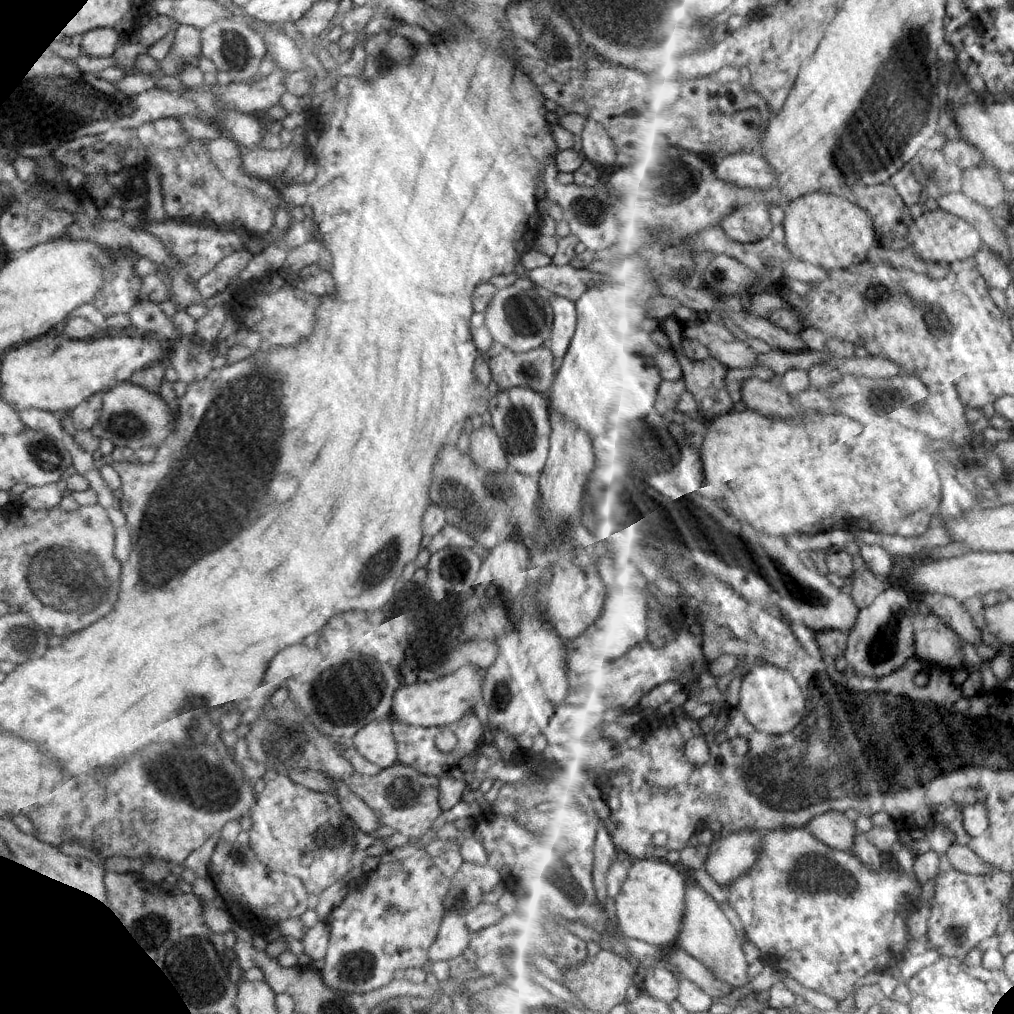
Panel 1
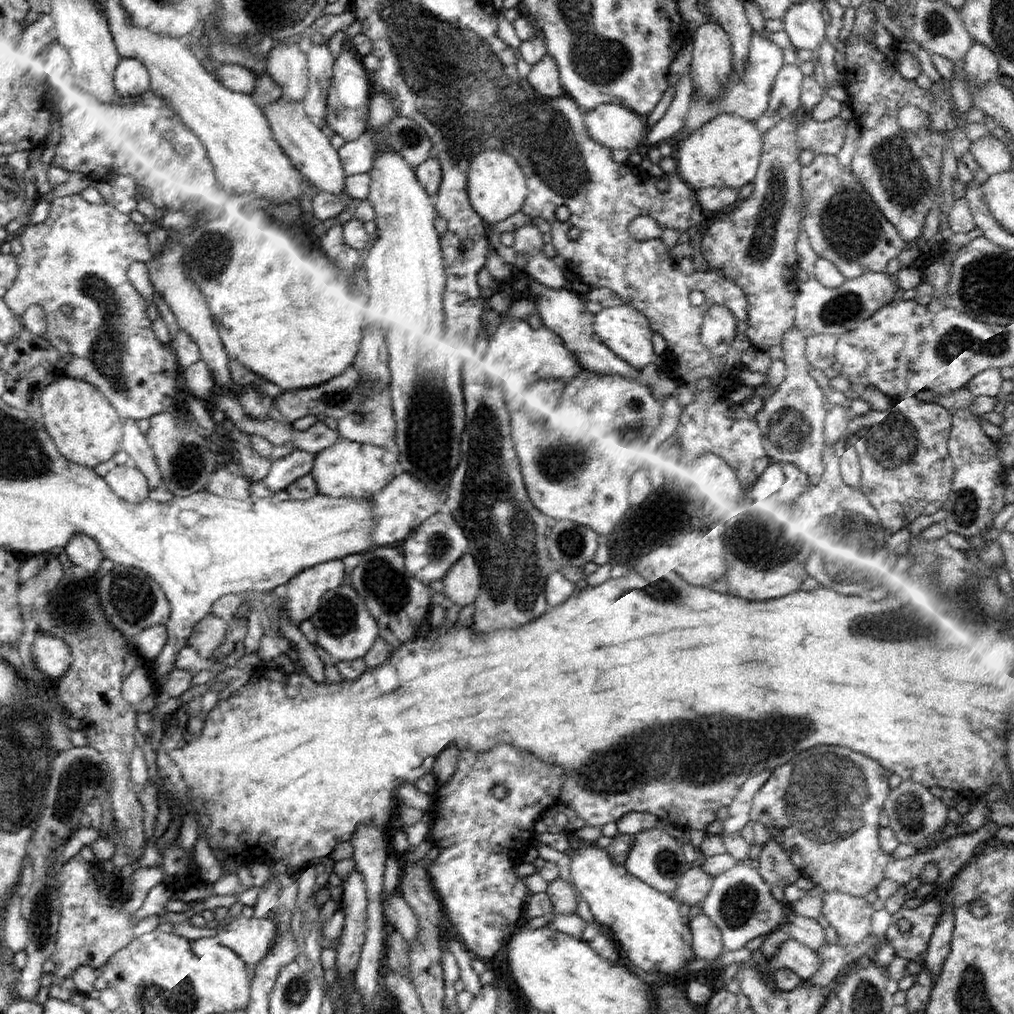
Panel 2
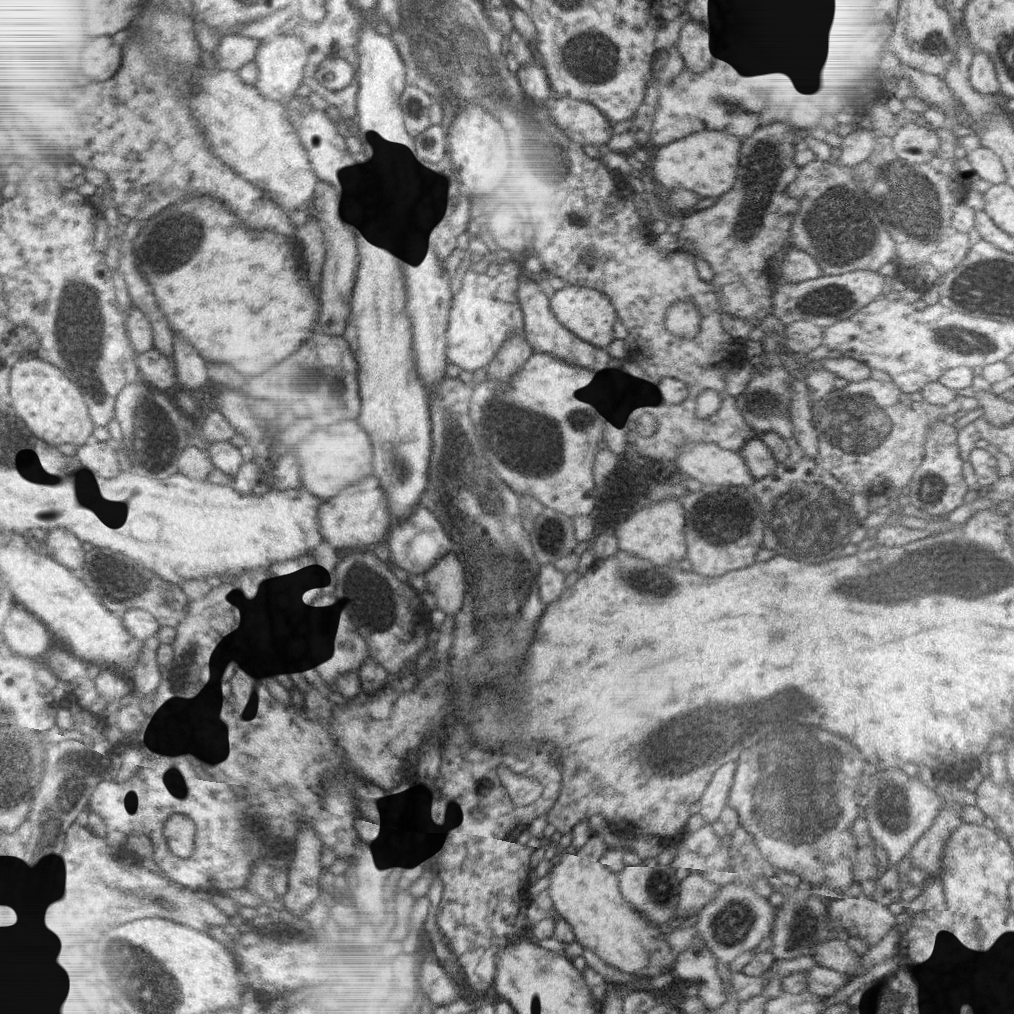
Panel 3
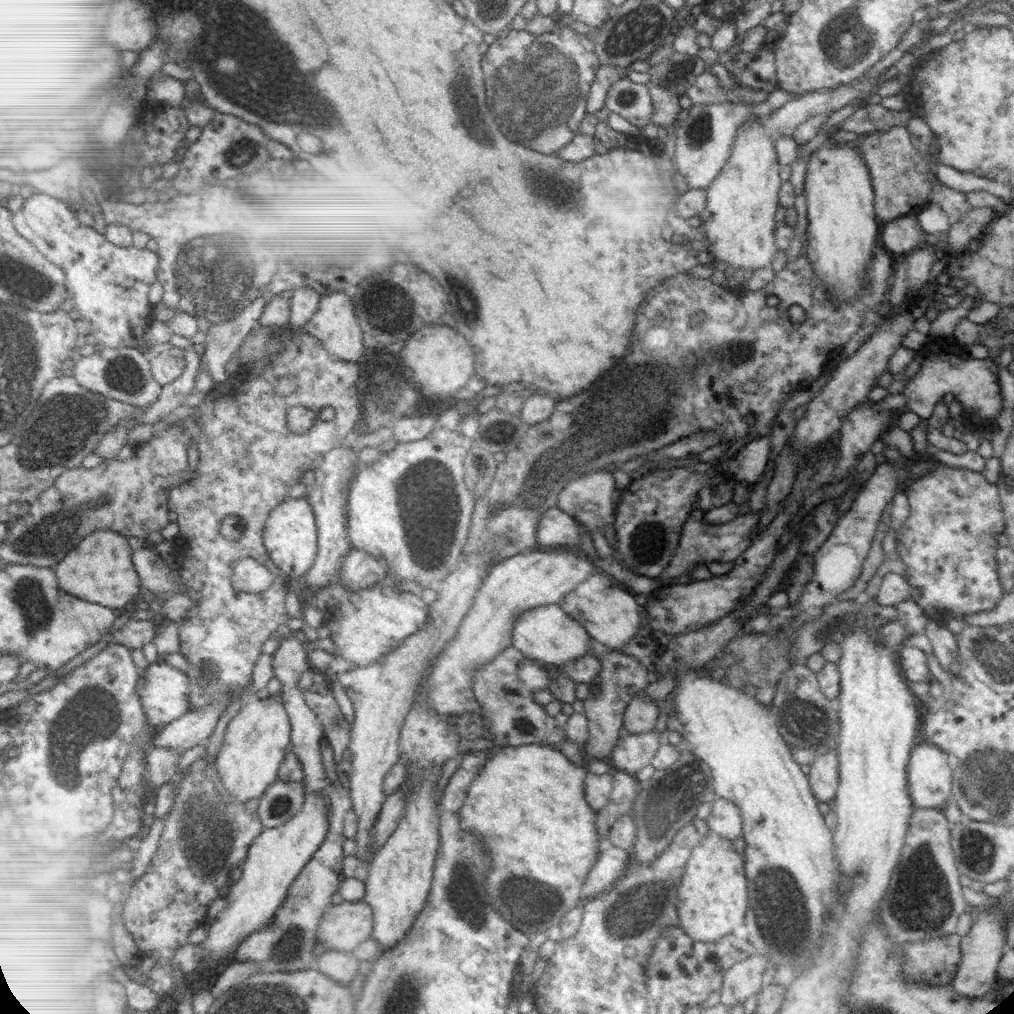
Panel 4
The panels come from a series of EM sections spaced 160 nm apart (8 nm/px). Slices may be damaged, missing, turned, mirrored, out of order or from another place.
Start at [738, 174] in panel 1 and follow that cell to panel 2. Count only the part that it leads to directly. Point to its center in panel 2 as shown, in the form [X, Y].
[82, 553]

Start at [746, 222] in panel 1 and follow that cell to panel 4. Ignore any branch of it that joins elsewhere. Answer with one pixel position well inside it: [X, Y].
[726, 821]

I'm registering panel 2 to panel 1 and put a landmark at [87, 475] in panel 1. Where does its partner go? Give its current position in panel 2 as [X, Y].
[726, 846]

